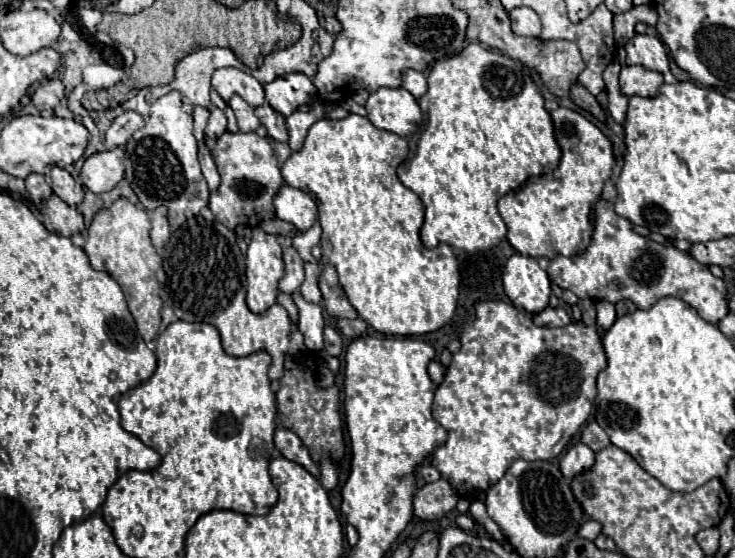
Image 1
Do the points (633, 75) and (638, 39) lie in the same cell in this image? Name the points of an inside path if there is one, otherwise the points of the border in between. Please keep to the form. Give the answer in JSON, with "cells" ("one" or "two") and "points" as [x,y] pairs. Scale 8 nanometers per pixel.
{"cells":"two","points":[[626,65],[643,66],[643,68],[647,68],[647,70],[653,70],[653,72],[659,72],[659,74],[662,74],[663,76]]}

